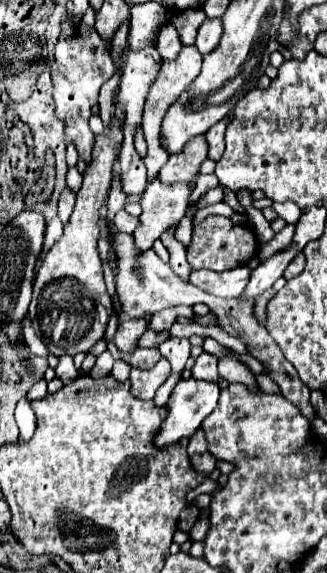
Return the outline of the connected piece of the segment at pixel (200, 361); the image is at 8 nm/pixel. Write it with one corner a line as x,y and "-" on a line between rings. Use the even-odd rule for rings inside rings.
202,353
196,359
196,365
192,369
194,379
204,379
204,381
218,381
218,371
216,371
216,357
210,353

